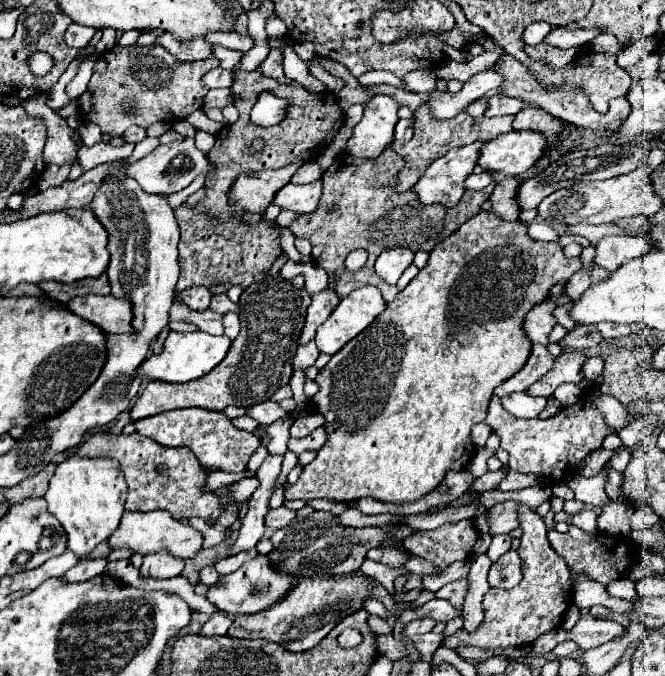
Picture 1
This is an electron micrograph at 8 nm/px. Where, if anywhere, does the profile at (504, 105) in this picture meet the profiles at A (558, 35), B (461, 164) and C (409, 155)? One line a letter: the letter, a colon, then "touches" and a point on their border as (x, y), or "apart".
A: apart
B: apart
C: touches (499, 116)

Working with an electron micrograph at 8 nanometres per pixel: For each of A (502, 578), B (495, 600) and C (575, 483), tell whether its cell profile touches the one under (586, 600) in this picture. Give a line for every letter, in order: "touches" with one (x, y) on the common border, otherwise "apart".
A: apart
B: touches (572, 597)
C: apart

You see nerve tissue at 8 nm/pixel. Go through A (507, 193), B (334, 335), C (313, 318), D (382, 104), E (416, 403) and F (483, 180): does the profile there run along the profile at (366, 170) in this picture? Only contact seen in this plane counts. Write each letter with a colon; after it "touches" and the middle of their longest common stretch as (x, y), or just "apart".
A: touches (492, 191)
B: touches (359, 288)
C: touches (335, 292)
D: touches (367, 158)
E: touches (456, 229)
F: touches (481, 188)

